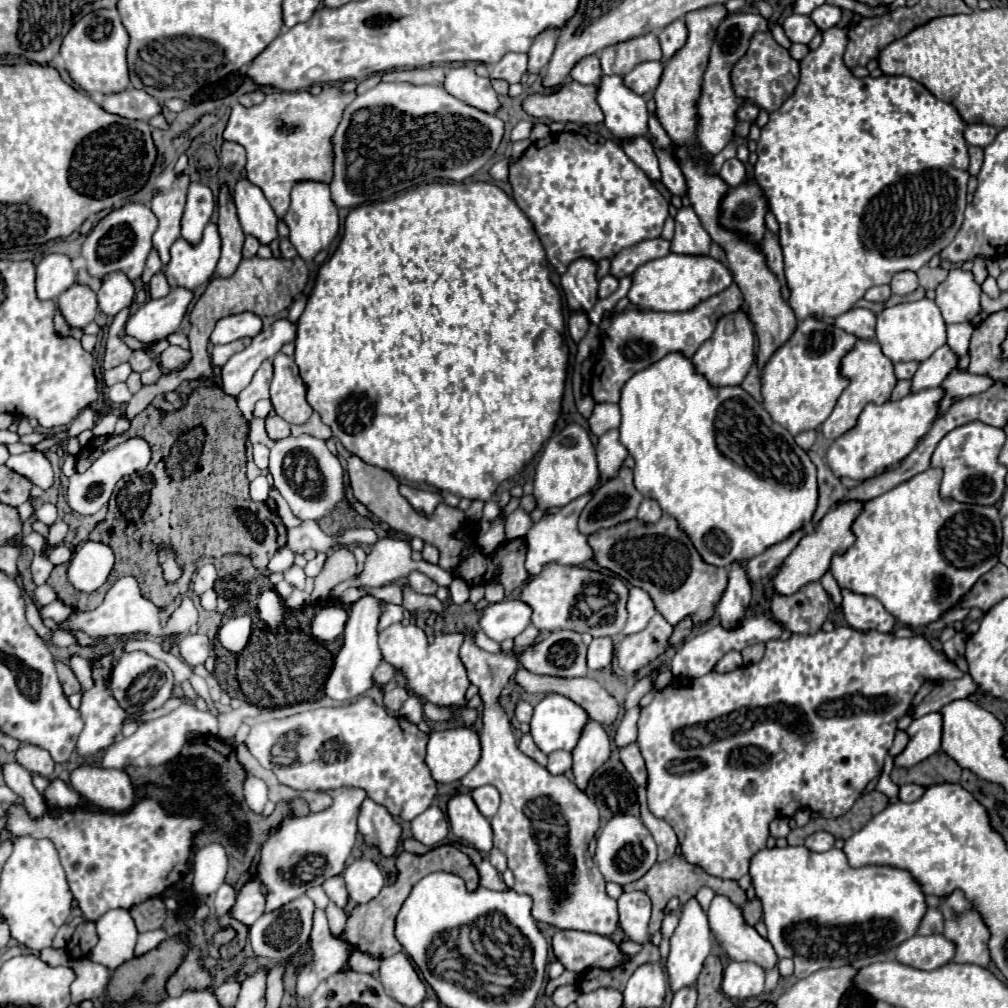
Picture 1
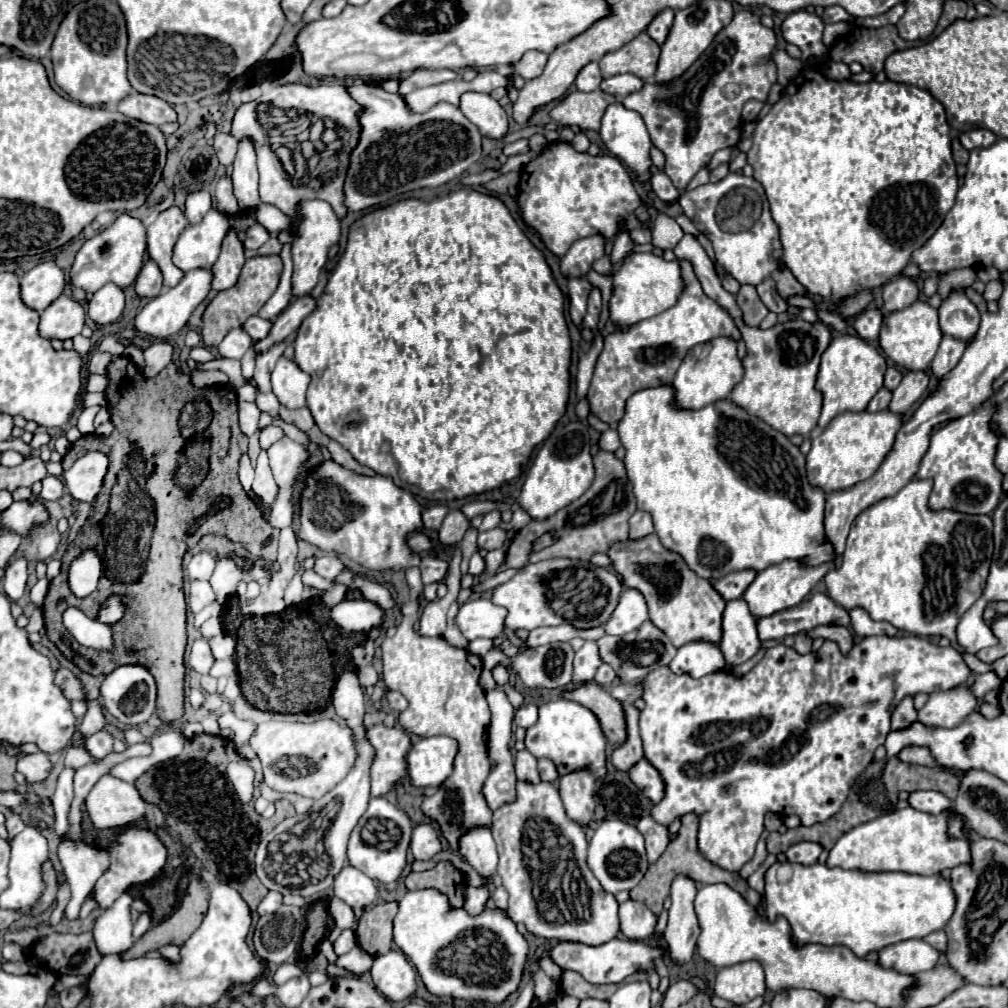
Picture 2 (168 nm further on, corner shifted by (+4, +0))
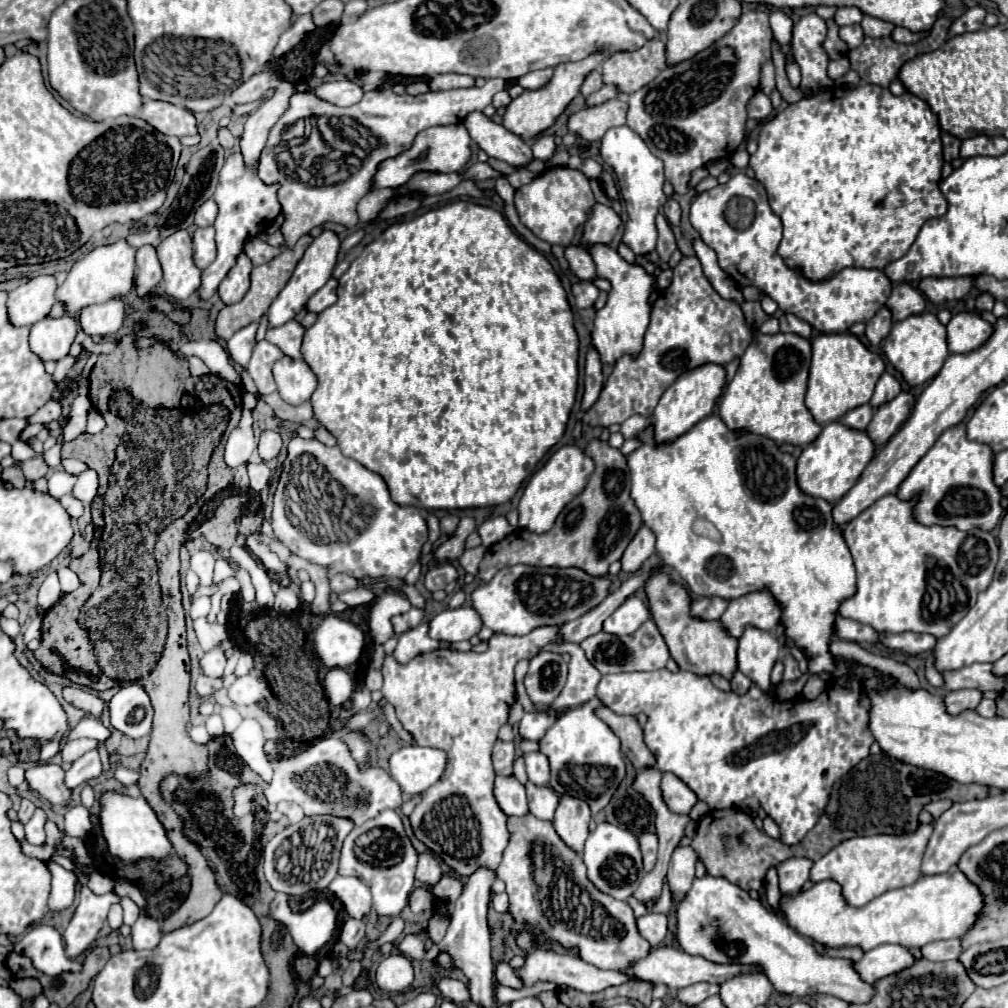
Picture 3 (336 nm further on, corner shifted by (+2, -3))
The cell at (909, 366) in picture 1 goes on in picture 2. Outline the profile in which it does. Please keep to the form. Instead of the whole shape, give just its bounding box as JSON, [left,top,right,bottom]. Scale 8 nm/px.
[883,368,903,390]

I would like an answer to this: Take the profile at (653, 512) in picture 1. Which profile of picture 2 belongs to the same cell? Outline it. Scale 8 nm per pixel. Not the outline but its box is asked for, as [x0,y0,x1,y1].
[629,510,653,540]

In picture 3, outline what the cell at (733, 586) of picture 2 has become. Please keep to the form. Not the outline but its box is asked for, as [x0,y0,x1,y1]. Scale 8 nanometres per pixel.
[691,595,729,619]

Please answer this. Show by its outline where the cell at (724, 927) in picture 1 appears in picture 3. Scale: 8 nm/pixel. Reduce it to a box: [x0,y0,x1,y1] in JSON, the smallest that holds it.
[675,875,877,1003]

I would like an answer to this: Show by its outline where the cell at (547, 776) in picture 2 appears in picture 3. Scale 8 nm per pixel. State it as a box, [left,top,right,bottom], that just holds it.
[525,753,549,785]

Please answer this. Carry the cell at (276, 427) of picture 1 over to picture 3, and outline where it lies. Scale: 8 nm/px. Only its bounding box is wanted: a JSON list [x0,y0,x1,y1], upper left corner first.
[259,431,283,461]

